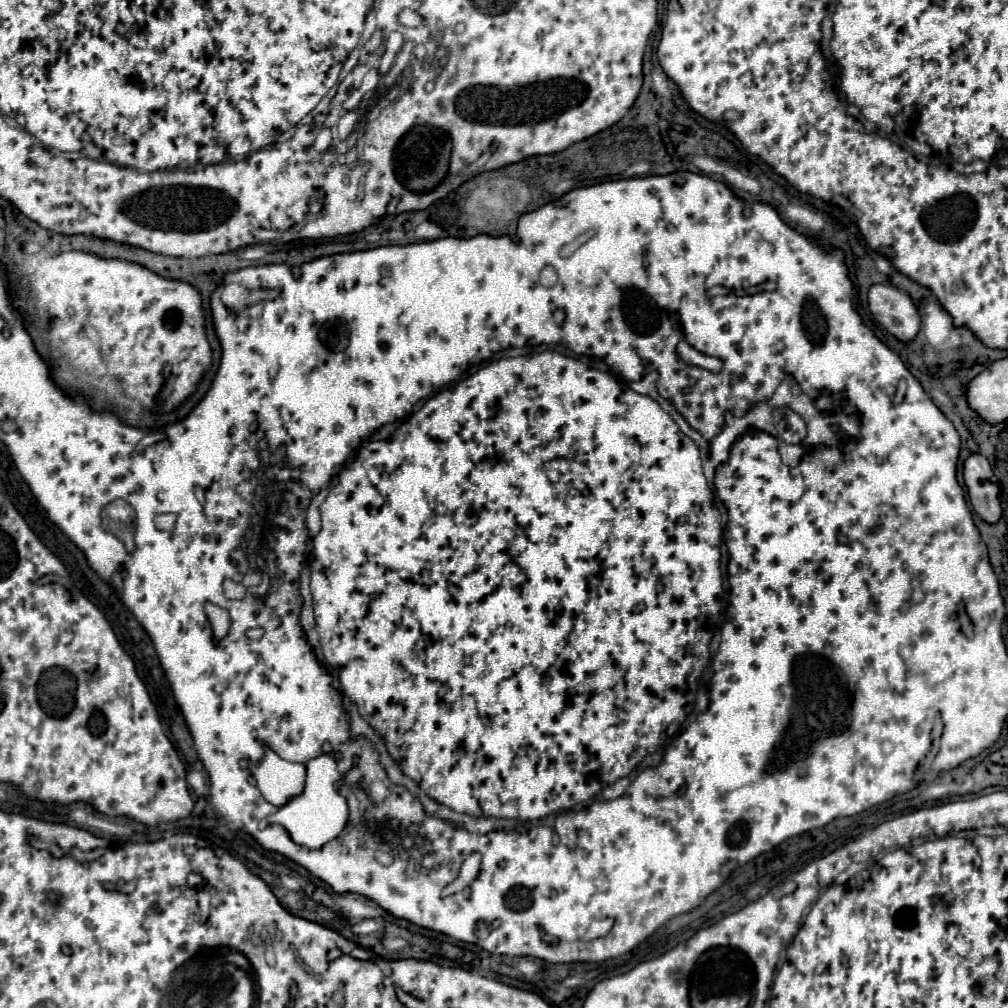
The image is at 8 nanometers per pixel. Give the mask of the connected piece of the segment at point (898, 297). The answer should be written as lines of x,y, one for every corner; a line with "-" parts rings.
872,284
868,290
872,316
900,342
910,342
920,330
920,316
910,296
892,284

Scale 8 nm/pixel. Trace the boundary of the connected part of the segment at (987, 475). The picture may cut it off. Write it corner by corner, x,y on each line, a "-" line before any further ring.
970,456
964,462
964,484
968,488
970,504
974,512
988,524
996,524
1002,518
1002,506
998,500
996,476
990,468
990,462
984,456

